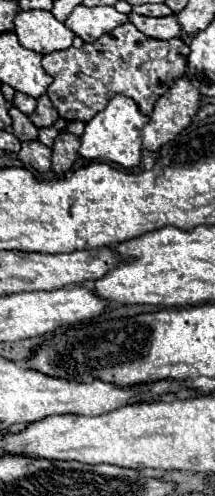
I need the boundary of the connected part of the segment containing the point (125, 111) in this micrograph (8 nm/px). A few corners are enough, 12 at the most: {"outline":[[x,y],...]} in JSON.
{"outline":[[124,95],[84,127],[90,161],[140,165],[148,117]]}

